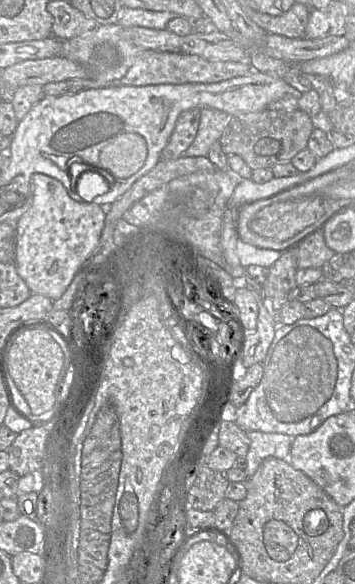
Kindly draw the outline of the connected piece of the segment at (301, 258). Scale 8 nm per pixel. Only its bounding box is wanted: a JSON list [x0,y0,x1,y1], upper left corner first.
[297,229,336,269]

